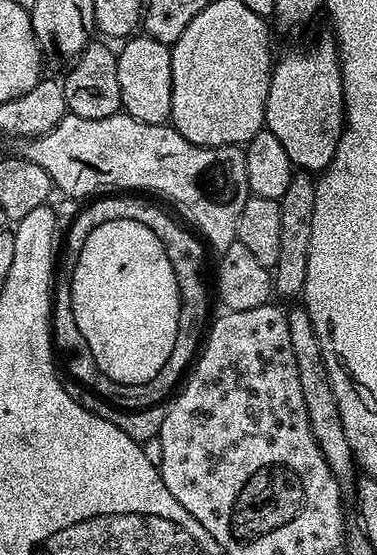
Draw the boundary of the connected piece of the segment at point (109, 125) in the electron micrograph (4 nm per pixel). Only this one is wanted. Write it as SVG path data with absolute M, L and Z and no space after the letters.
M68 114L61 118L61 122L57 122L57 126L53 126L53 130L49 130L44 136L28 139L24 144L27 145L21 150L22 155L33 163L40 164L40 166L48 172L52 185L54 185L58 191L59 188L63 191L62 195L64 197L91 198L98 193L95 192L98 188L107 188L103 190L139 190L135 188L144 188L147 192L156 192L157 195L164 196L165 199L171 200L172 205L170 204L170 207L174 209L174 211L178 213L178 215L182 217L182 219L186 221L186 223L190 225L190 227L194 229L210 247L212 244L212 246L216 248L216 253L221 254L224 252L237 238L237 218L241 218L241 210L245 210L245 202L247 201L247 197L251 195L249 174L245 170L245 151L242 147L217 146L216 148L206 148L205 146L197 146L193 142L186 140L170 123L146 124L145 122L137 122L137 118L133 118L126 114L110 116L109 118L97 118L96 120Z

